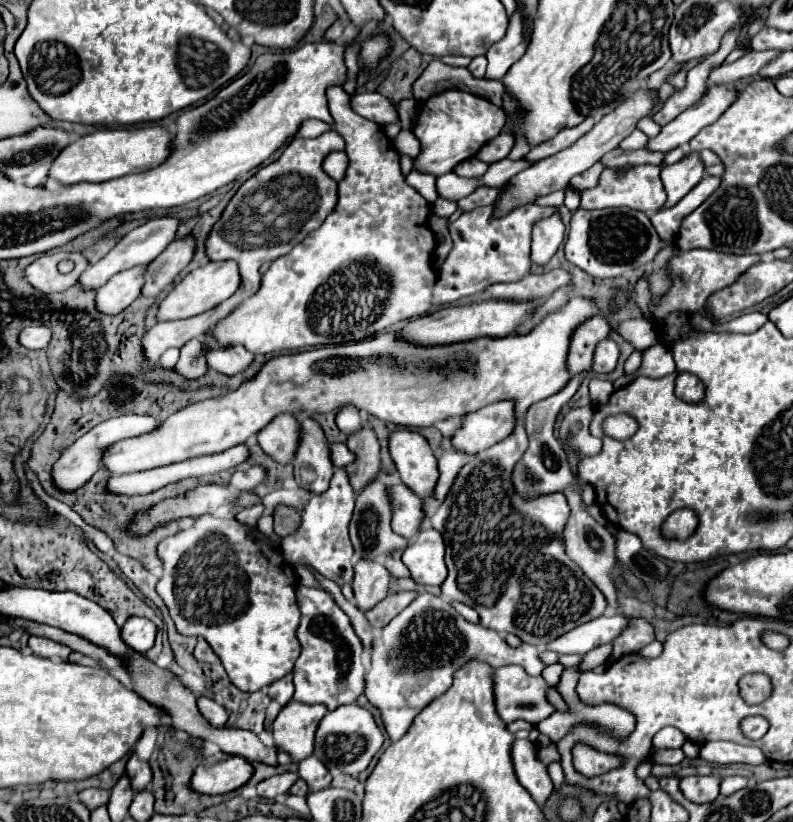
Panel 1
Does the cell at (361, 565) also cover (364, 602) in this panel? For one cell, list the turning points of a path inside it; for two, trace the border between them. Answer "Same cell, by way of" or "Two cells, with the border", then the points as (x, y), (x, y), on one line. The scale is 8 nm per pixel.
Same cell, by way of (364, 584)

